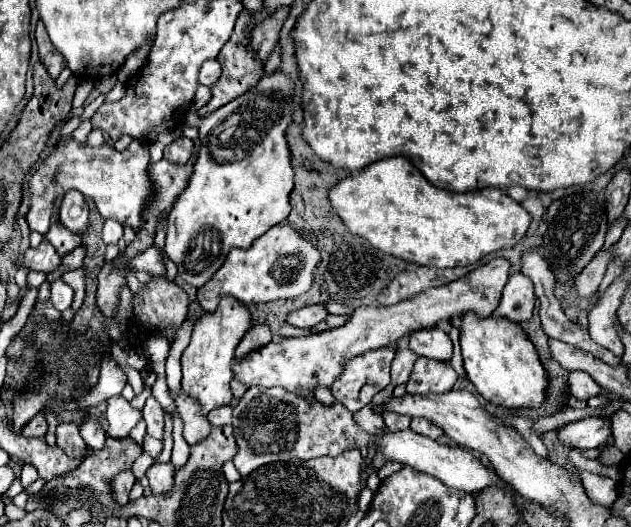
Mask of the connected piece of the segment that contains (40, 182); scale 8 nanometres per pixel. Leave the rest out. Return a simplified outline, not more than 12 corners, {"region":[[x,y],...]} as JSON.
{"region":[[63,137],[29,179],[29,229],[45,235],[71,189],[137,229],[149,146]]}

